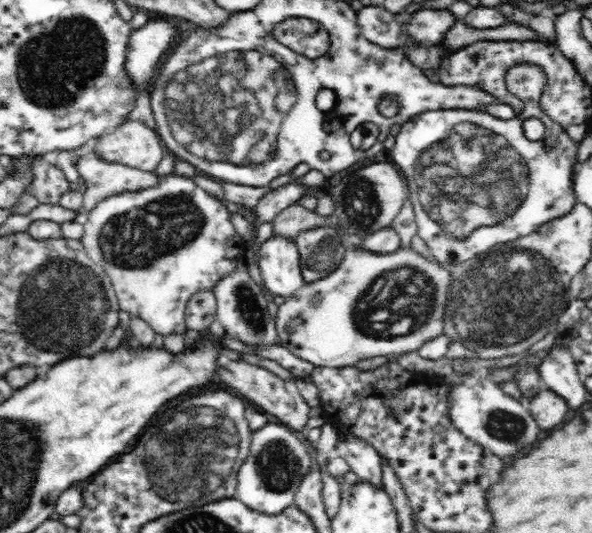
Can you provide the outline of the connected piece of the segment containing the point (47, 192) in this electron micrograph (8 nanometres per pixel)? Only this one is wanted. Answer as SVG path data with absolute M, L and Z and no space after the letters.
M40 161L34 167L34 185L28 193L36 196L40 204L58 205L60 197L72 188L72 183L68 182L64 172L56 164Z

